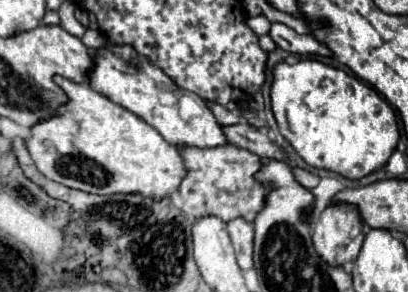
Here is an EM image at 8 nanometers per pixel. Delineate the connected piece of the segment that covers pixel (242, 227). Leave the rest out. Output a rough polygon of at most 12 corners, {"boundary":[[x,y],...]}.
{"boundary":[[227,224],[241,270],[253,268],[253,226]]}

